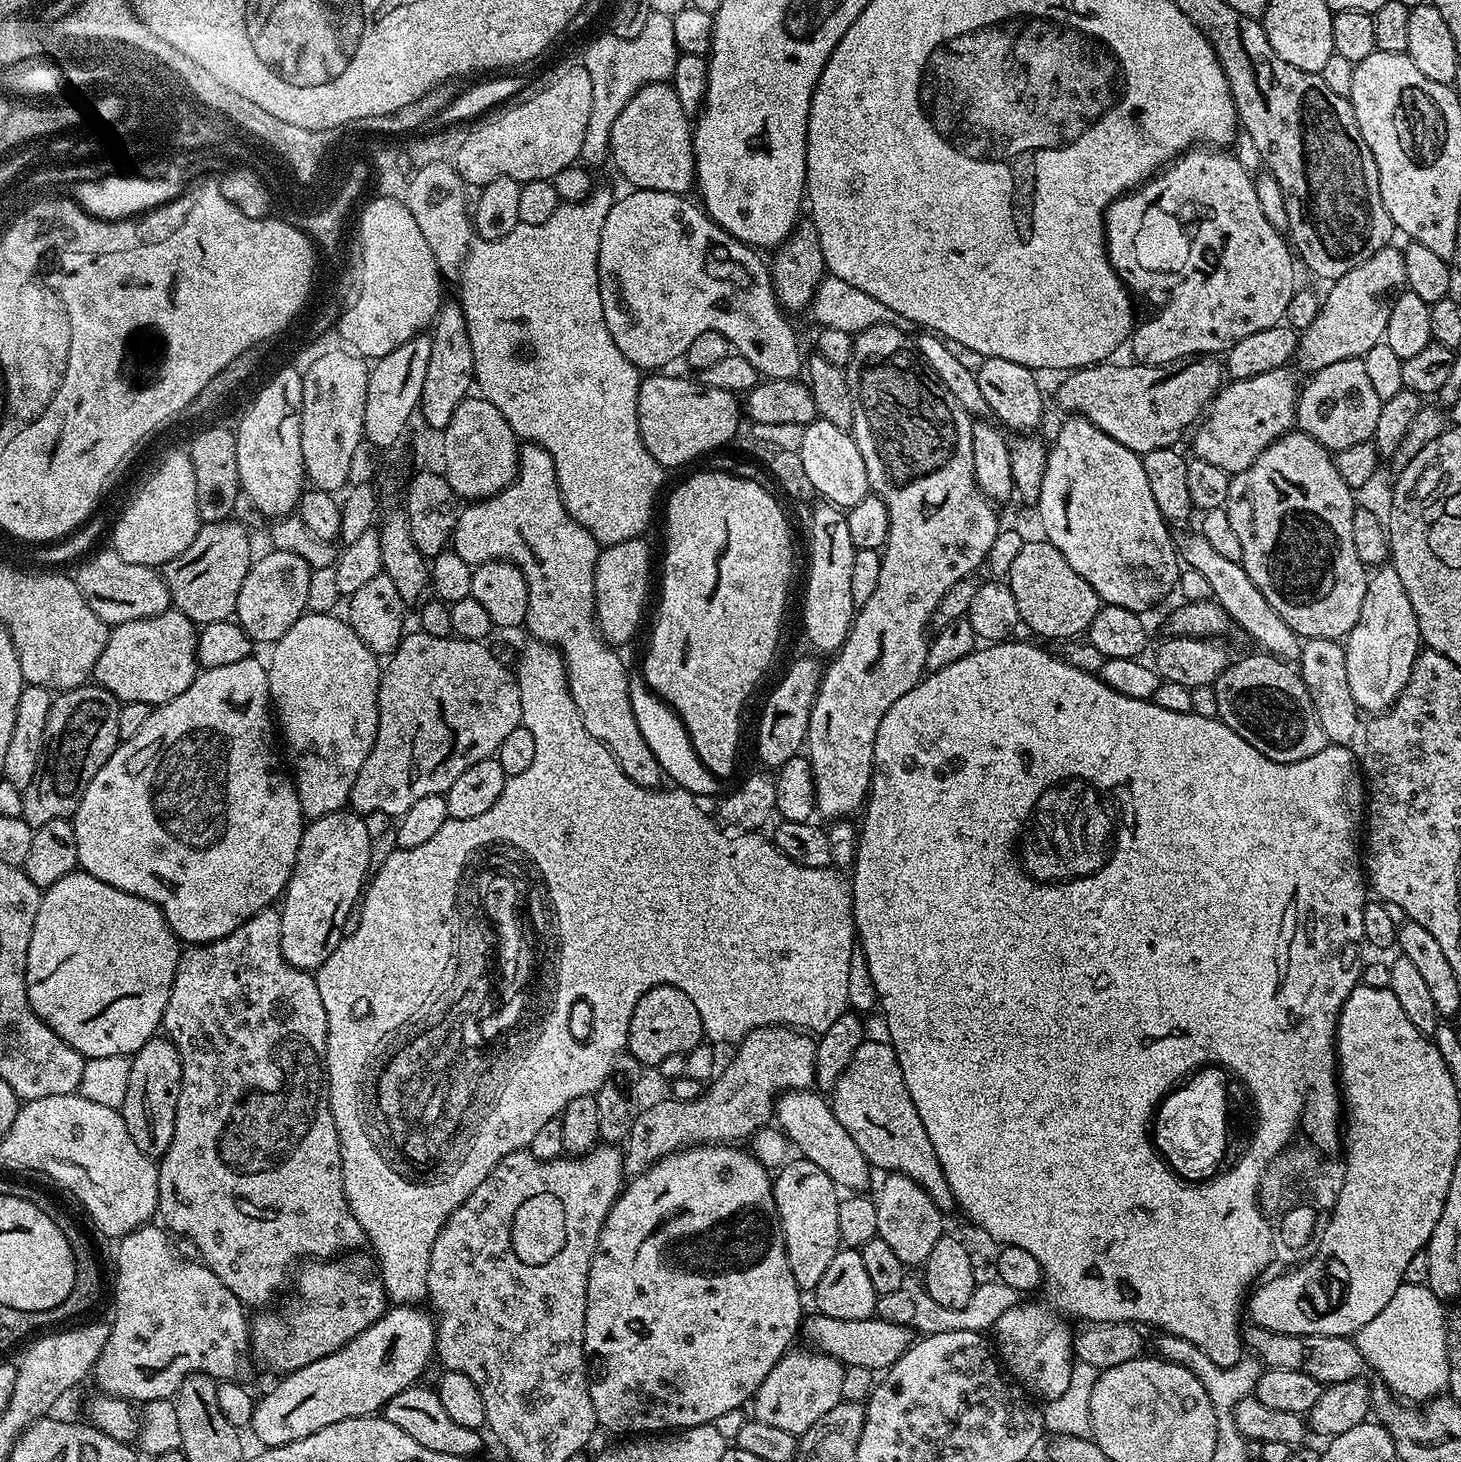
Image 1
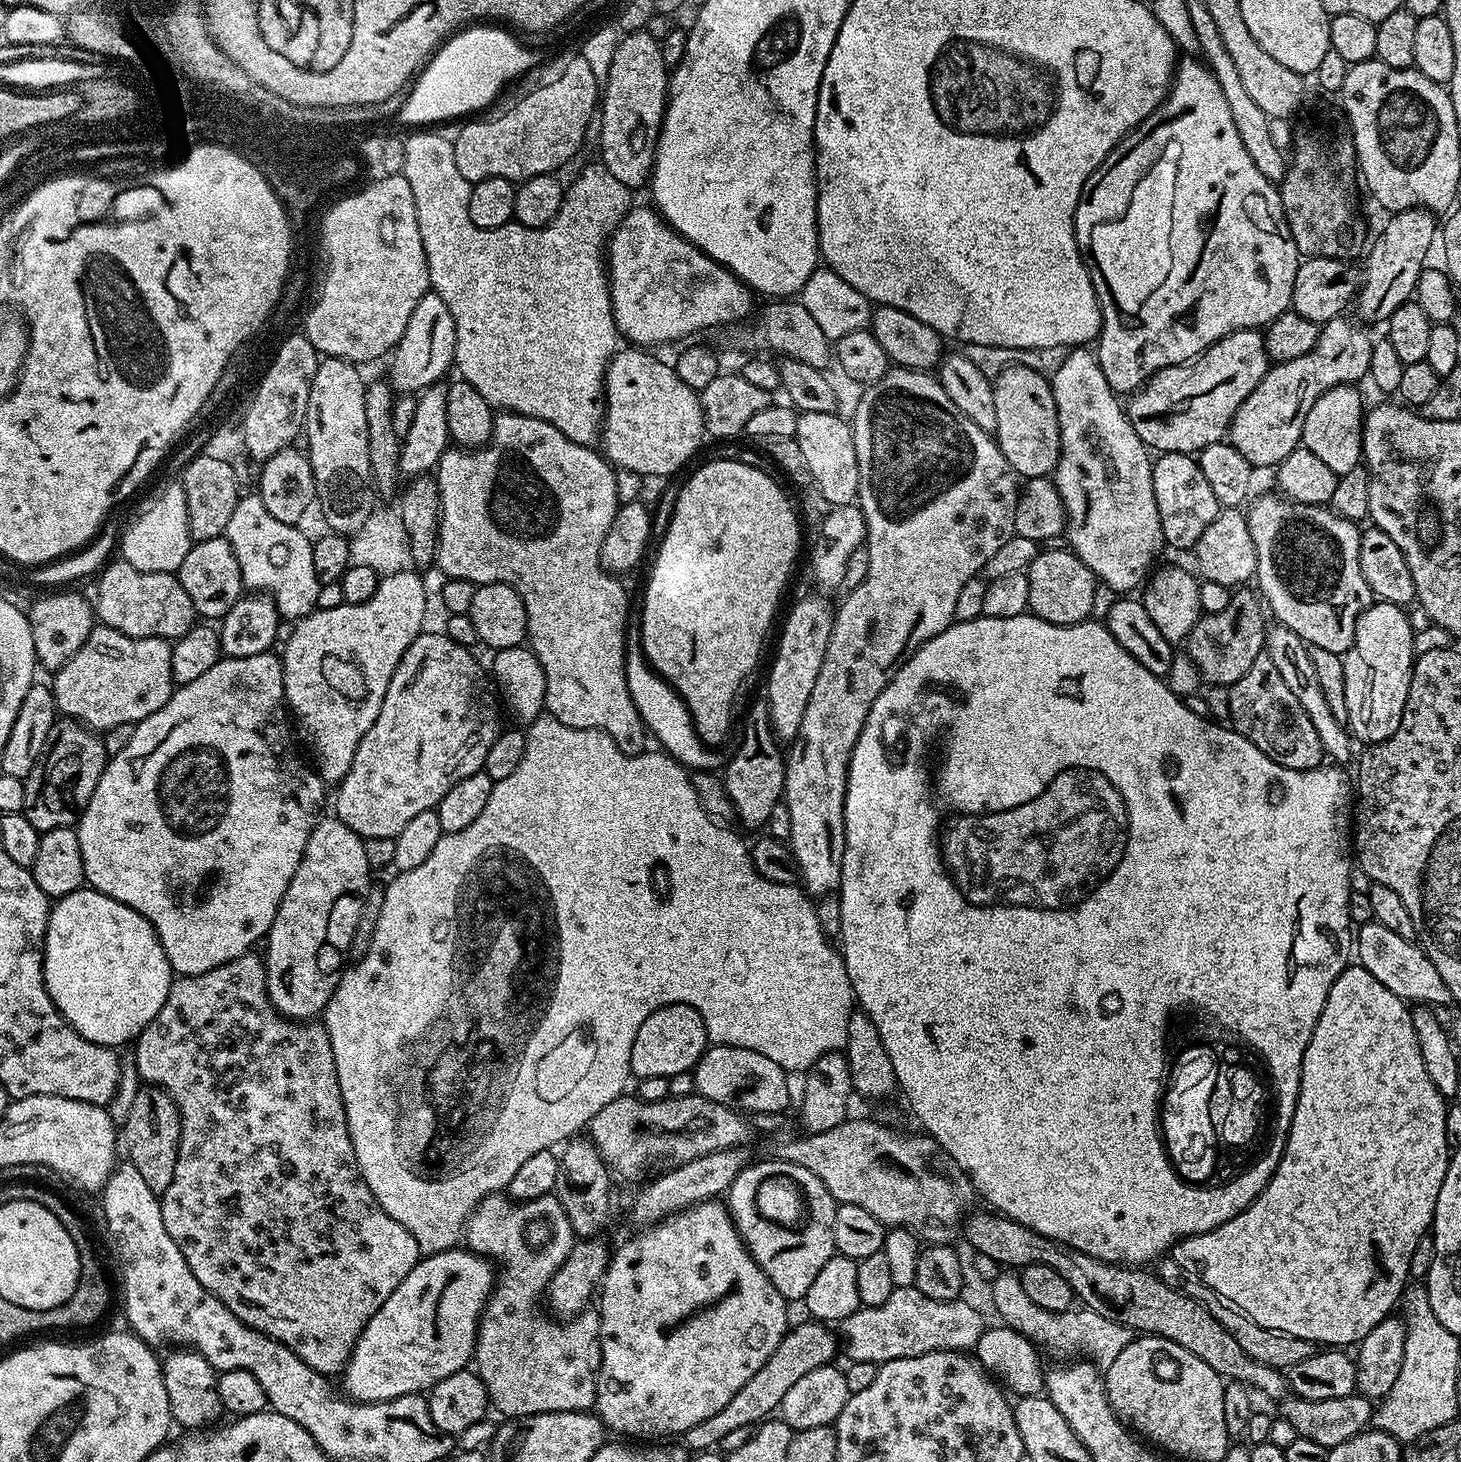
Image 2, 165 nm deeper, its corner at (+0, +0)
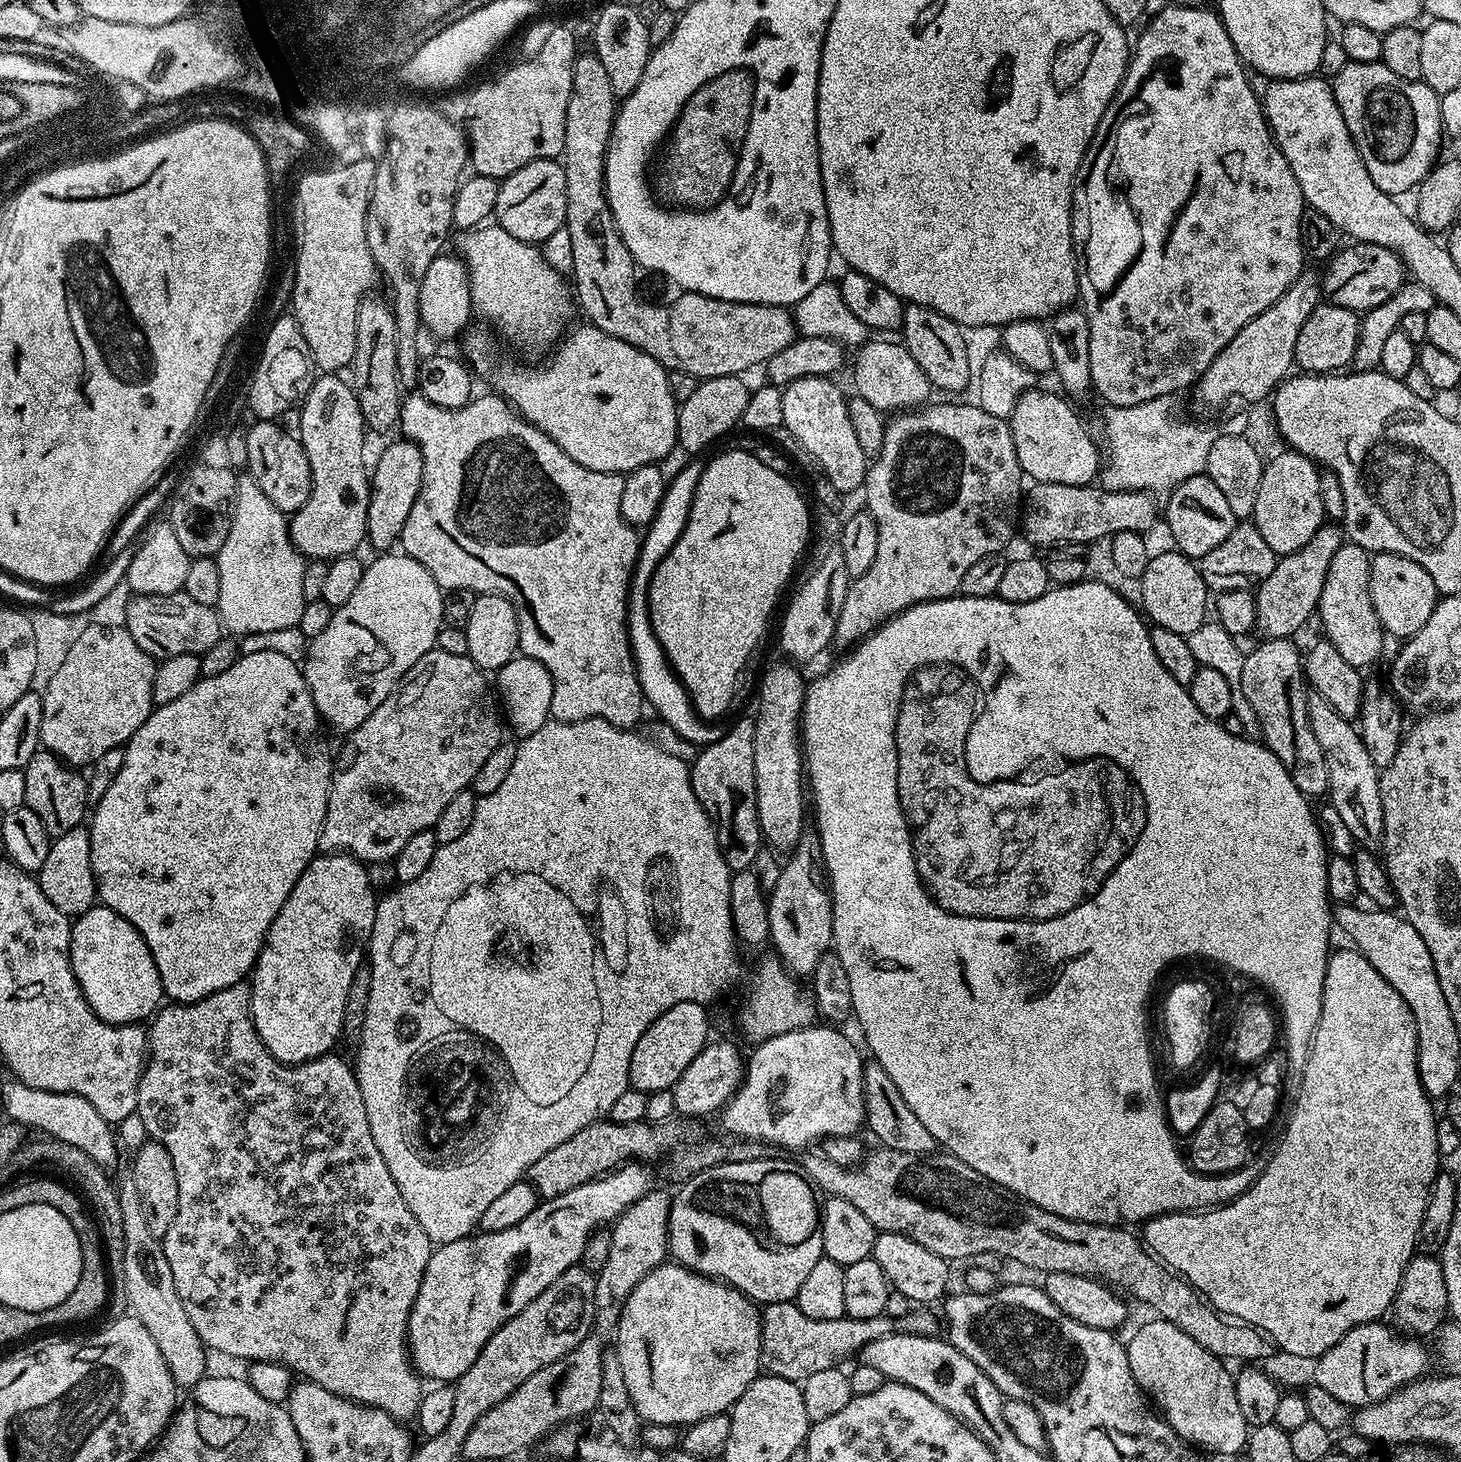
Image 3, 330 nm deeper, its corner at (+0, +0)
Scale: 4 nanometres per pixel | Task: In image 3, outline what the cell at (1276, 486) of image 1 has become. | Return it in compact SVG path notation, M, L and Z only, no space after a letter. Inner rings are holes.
M1345 542L1334 554L1326 580L1322 586L1318 607L1318 620L1324 627L1323 635L1350 662L1350 666L1364 670L1380 656L1386 633L1380 626L1378 614L1374 614L1374 602L1370 602L1369 553L1358 545Z

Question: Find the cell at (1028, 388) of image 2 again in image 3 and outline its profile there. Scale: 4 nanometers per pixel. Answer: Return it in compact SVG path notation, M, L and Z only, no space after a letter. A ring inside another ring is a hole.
M1033 388L1027 389L1022 395L1020 395L1017 404L1009 418L1009 428L1012 431L1012 437L1014 438L1015 453L1018 454L1018 462L1021 471L1025 477L1030 476L1035 483L1060 483L1066 485L1078 485L1087 486L1091 485L1100 472L1100 456L1098 454L1098 448L1095 442L1092 440L1087 428L1076 414L1075 410L1062 398L1052 392L1044 392L1042 390L1033 390Z

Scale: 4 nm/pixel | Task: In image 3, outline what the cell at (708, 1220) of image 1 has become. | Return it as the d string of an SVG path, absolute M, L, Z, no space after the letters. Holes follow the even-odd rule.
M665 1262L659 1264L654 1270L650 1270L650 1274L646 1274L646 1278L642 1278L642 1282L638 1282L638 1286L634 1286L634 1290L630 1294L630 1298L620 1315L620 1321L616 1327L614 1337L614 1347L622 1364L622 1373L626 1380L626 1390L629 1391L630 1402L640 1416L641 1421L645 1425L674 1424L677 1426L687 1426L698 1422L702 1418L710 1418L719 1412L728 1412L732 1405L738 1402L738 1398L742 1398L742 1394L750 1386L750 1382L754 1382L757 1376L761 1375L761 1315L761 1309L753 1301L743 1296L738 1289L725 1284L722 1280L711 1276L700 1276L697 1272L692 1272L689 1268L683 1268L681 1264L675 1262Z

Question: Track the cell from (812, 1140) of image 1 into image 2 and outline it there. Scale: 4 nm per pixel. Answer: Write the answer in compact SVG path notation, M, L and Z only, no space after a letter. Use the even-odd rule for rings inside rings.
M725 1044L709 1046L704 1049L691 1074L696 1083L695 1095L710 1098L710 1102L726 1104L751 1114L783 1113L787 1109L788 1084L784 1081L785 1070L778 1066L778 1062L766 1058L766 1054L758 1054L758 1050L746 1050Z

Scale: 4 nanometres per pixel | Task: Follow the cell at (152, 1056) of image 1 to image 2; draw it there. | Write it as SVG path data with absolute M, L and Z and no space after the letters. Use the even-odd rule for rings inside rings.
M142 1086L134 1097L134 1107L130 1118L122 1125L122 1148L128 1151L127 1163L142 1174L146 1186L157 1194L162 1194L174 1182L174 1162L178 1162L180 1145L180 1111L170 1094L155 1086Z

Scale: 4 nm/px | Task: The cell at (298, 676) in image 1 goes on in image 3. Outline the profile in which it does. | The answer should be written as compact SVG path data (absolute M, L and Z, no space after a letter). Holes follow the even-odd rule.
M380 554L373 564L369 563L362 574L362 582L358 582L358 590L354 590L350 602L346 602L342 607L335 609L330 618L330 626L326 626L326 630L322 630L322 634L311 637L310 643L307 645L307 653L302 660L302 671L304 673L304 681L310 690L310 694L314 698L314 706L318 710L321 721L329 729L337 728L341 734L352 732L358 726L362 726L362 722L366 722L366 718L370 718L370 714L374 714L374 710L378 710L378 706L382 706L382 702L389 699L397 691L398 685L411 673L412 669L417 667L422 658L422 654L432 651L436 647L436 639L440 633L440 629L444 624L444 598L445 593L435 578L430 574L430 570L426 570L426 566L422 566L422 562L418 562L414 558L403 554L397 556L388 556L392 554Z

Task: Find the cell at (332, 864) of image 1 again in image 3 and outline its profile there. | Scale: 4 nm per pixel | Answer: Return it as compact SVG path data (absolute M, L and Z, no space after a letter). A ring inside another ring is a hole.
M330 852L327 854L317 854L312 861L302 870L298 882L294 882L294 890L290 890L290 898L282 902L282 910L278 910L278 918L270 926L266 934L264 944L260 948L260 955L256 957L256 966L250 973L250 987L252 989L252 1021L256 1027L258 1038L270 1050L270 1054L278 1062L283 1064L305 1064L307 1060L313 1060L319 1056L329 1055L336 1044L336 1039L340 1036L340 1031L344 1028L344 1011L348 1008L348 995L352 992L352 983L356 980L356 971L360 968L360 963L365 963L366 949L368 941L372 939L372 927L374 926L374 914L378 903L377 893L370 884L368 869L361 861L354 856L349 856L343 852Z

